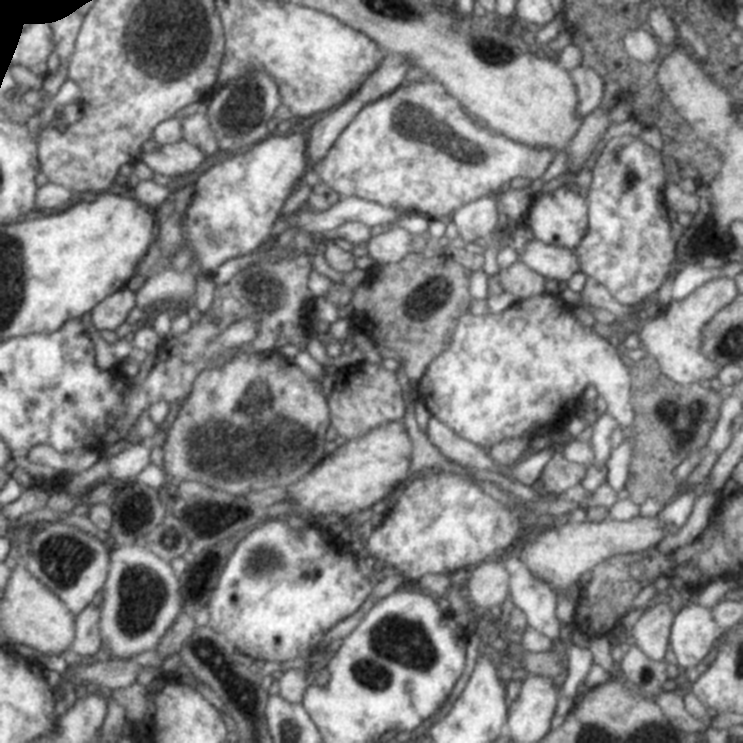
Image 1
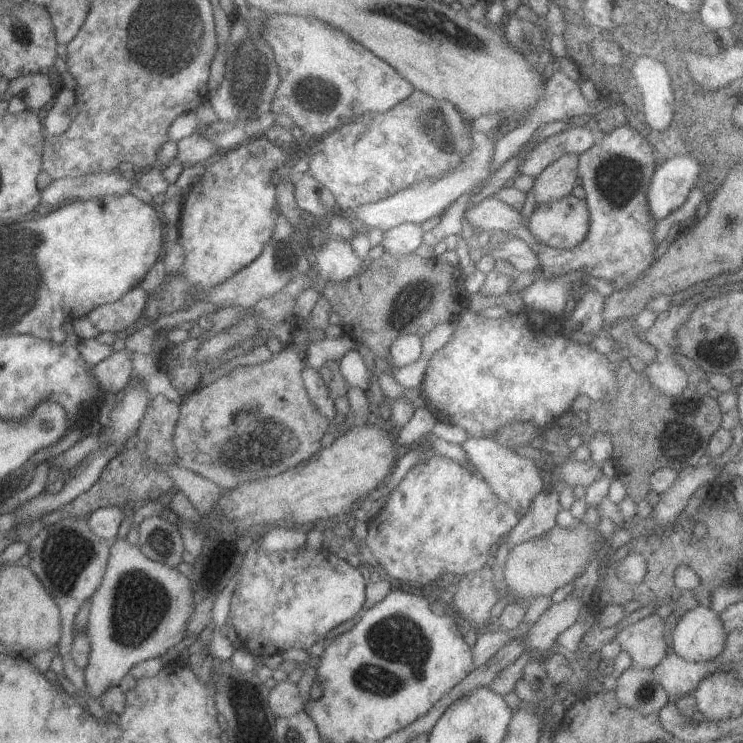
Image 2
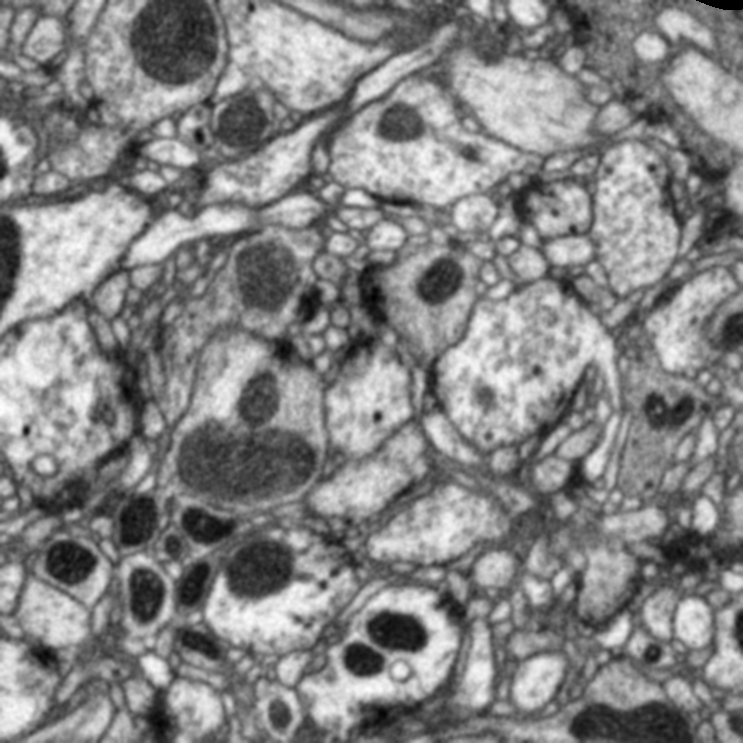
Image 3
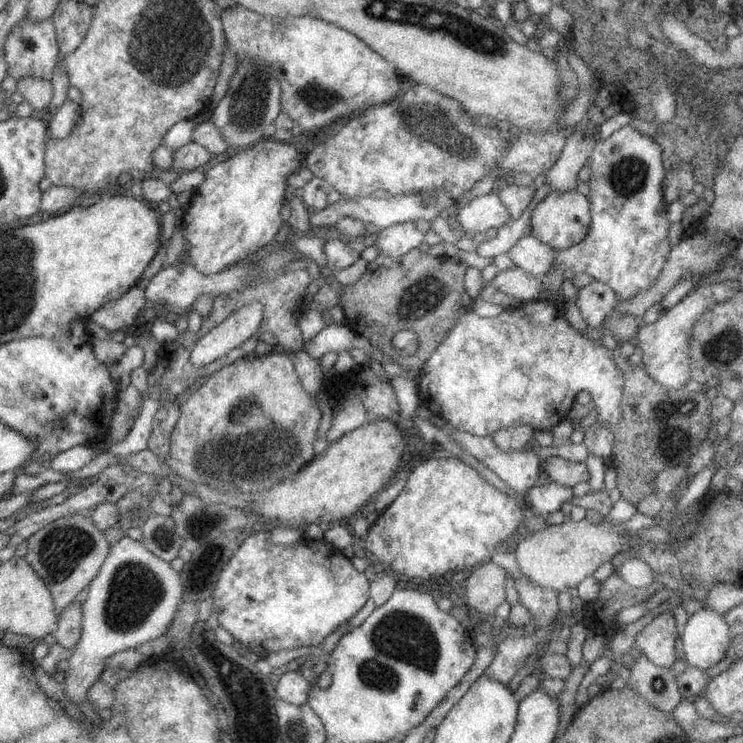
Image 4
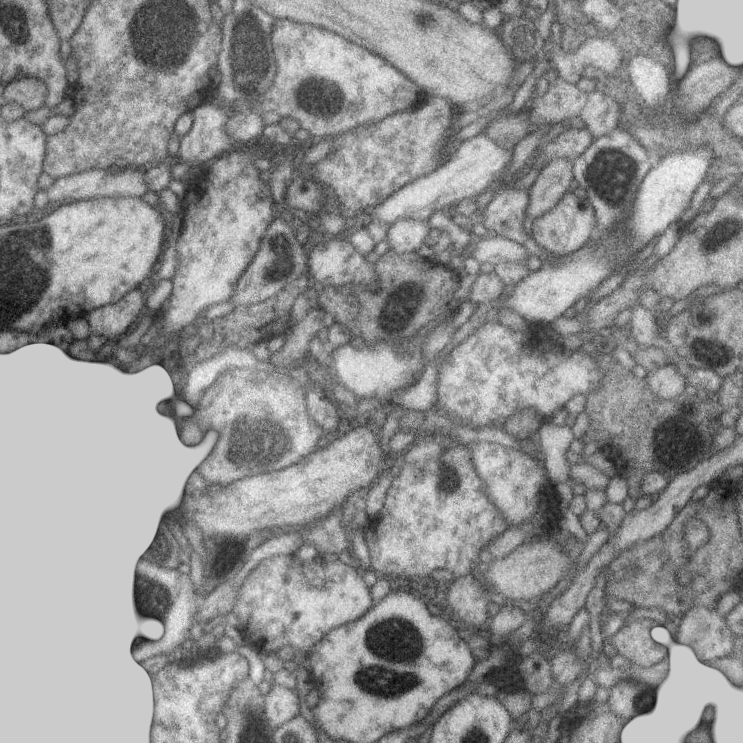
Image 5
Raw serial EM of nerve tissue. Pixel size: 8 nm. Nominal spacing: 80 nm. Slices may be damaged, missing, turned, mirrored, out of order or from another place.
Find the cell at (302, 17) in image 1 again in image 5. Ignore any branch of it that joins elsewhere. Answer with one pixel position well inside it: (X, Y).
(327, 85)

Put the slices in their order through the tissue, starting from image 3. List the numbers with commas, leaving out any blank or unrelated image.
3, 1, 4, 2, 5

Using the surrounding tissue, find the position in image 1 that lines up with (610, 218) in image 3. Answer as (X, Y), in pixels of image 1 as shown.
(608, 226)

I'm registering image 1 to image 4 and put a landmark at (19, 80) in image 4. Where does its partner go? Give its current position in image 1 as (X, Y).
(15, 74)

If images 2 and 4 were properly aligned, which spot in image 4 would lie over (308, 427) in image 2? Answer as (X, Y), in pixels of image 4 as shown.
(299, 430)

